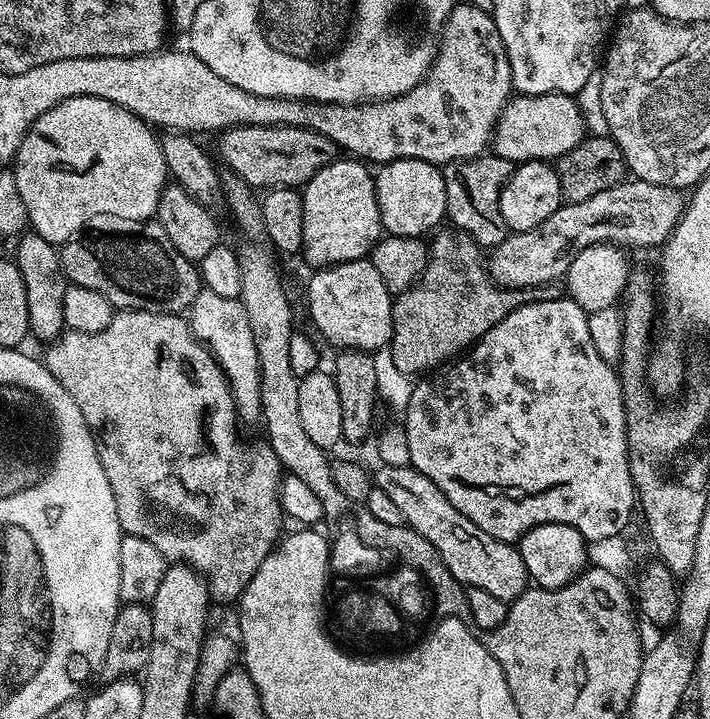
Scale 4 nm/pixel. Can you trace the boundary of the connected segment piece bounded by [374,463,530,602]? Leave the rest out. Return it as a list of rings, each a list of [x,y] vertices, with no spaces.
[[[386,463],[379,465],[380,469],[375,469],[374,484],[375,487],[386,490],[390,494],[390,499],[398,505],[398,510],[402,510],[402,518],[408,527],[418,530],[434,550],[442,556],[442,562],[450,574],[463,586],[468,588],[477,588],[478,590],[487,590],[489,594],[494,594],[498,598],[506,601],[514,601],[524,593],[530,586],[526,562],[522,562],[522,554],[515,543],[499,540],[486,530],[474,526],[466,514],[462,514],[426,478],[426,474],[416,471],[409,466],[399,468],[390,466]]]

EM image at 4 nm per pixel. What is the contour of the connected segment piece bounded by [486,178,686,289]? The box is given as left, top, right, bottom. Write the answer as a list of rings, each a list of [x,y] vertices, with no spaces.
[[[625,178],[620,183],[610,186],[610,190],[602,190],[602,194],[594,194],[594,198],[586,198],[586,202],[578,202],[577,204],[570,204],[567,202],[561,203],[558,210],[554,210],[554,214],[550,214],[550,218],[546,218],[546,222],[542,222],[536,228],[531,228],[525,232],[512,232],[507,238],[497,244],[495,248],[491,249],[490,255],[486,260],[486,267],[492,279],[500,285],[501,288],[533,288],[542,282],[550,282],[551,280],[559,280],[567,277],[568,267],[570,262],[574,262],[574,258],[578,258],[578,254],[582,254],[582,250],[586,250],[586,246],[594,246],[595,244],[615,244],[617,246],[629,246],[633,244],[636,248],[652,248],[655,246],[663,245],[667,240],[668,235],[674,230],[674,226],[678,226],[678,222],[684,213],[684,206],[686,203],[686,196],[681,189],[671,188],[670,186],[658,186],[651,184],[645,180],[638,180],[635,178]]]

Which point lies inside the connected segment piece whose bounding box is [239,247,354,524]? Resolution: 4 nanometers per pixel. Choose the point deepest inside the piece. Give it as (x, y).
(263, 297)

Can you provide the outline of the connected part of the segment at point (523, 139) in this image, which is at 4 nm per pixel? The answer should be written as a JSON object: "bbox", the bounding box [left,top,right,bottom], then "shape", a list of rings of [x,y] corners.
{"bbox":[490,93,585,165],"shape":[[[569,93],[516,94],[509,99],[492,130],[490,148],[495,155],[512,161],[513,165],[525,164],[528,160],[555,162],[562,154],[577,148],[585,138],[584,116],[579,103]]]}

